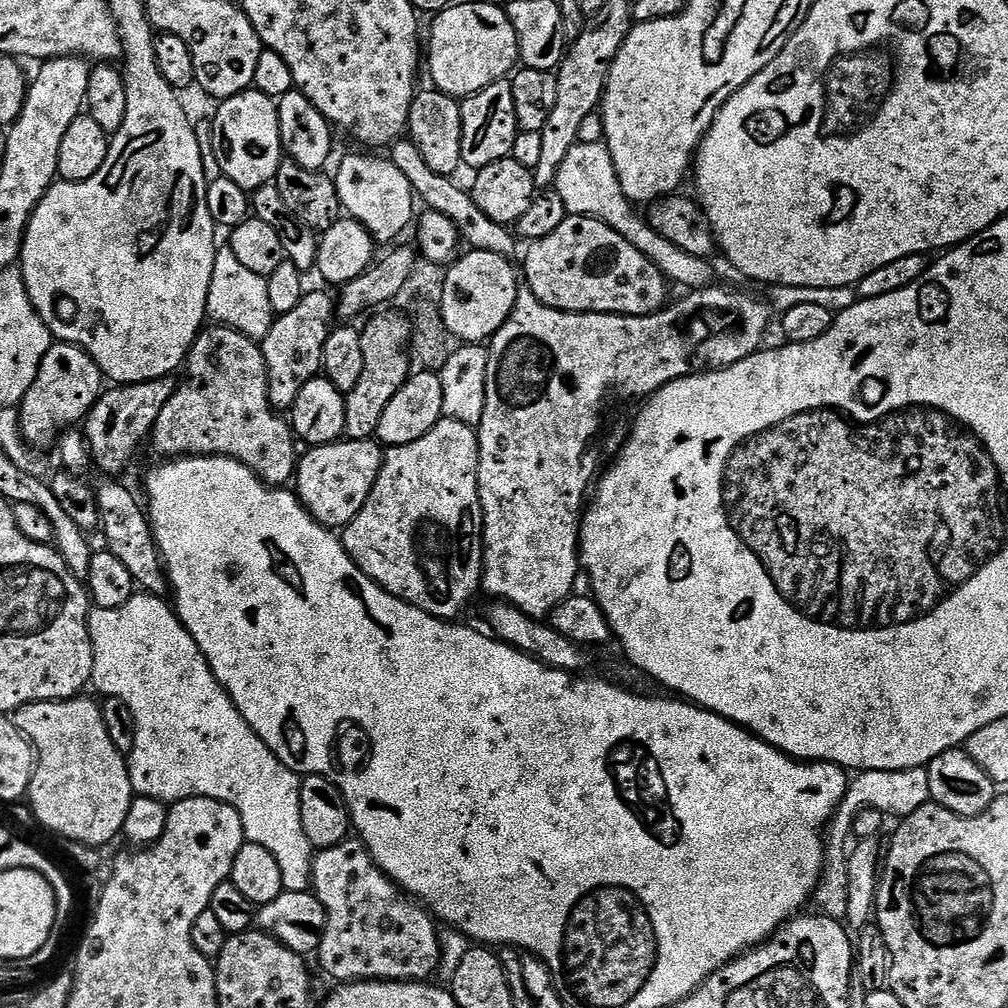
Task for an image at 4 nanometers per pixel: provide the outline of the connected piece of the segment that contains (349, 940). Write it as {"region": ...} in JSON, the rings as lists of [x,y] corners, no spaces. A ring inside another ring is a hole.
{"region":[[[343,840],[338,846],[321,848],[312,858],[311,891],[326,910],[326,926],[320,939],[320,964],[336,982],[353,980],[419,980],[428,982],[440,968],[440,932],[437,921],[423,903],[417,902],[392,881],[374,862],[364,841]]]}

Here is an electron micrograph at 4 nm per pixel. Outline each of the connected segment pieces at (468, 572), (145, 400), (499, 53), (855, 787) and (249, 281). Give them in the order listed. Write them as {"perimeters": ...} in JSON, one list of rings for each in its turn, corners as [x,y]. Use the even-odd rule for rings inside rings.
{"perimeters":[[[[441,418],[418,442],[410,442],[406,446],[388,448],[384,454],[382,470],[374,482],[374,490],[370,490],[370,498],[366,498],[366,506],[358,510],[358,514],[348,525],[342,529],[344,549],[350,554],[350,558],[360,567],[379,588],[384,588],[391,596],[402,598],[422,610],[426,614],[437,616],[439,620],[455,621],[456,616],[472,599],[476,592],[481,591],[484,579],[484,519],[482,518],[482,506],[478,498],[478,462],[480,461],[480,438],[475,427],[466,422]]],[[[165,378],[109,387],[88,411],[82,431],[88,440],[91,459],[102,471],[108,472],[104,474],[122,471],[131,462],[132,455],[139,450],[140,443],[149,439],[153,426],[158,422],[158,414],[166,402],[170,402],[178,387],[177,381],[173,380]]],[[[456,4],[435,13],[432,33],[426,36],[426,68],[432,75],[435,91],[445,92],[447,96],[463,98],[473,96],[478,90],[486,90],[494,82],[505,79],[517,67],[520,59],[518,38],[514,34],[514,26],[510,26],[510,18],[503,7],[496,4]]],[[[915,768],[912,771],[866,771],[859,773],[848,785],[846,795],[840,805],[836,807],[836,813],[832,815],[830,827],[826,832],[826,840],[829,845],[836,848],[843,846],[852,836],[854,818],[862,810],[868,808],[878,809],[903,818],[909,816],[914,810],[918,810],[924,804],[931,801],[929,794],[929,774],[925,768]]],[[[221,247],[214,258],[214,278],[210,278],[207,319],[217,325],[238,330],[246,334],[246,338],[263,342],[266,334],[270,334],[274,319],[267,285],[265,277],[252,273],[247,266],[242,266],[242,262],[238,262],[238,258],[234,258],[231,248]]]]}

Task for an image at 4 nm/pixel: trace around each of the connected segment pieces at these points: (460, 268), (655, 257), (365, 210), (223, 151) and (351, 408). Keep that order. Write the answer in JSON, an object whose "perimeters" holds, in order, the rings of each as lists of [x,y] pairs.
{"perimeters":[[[[468,250],[447,269],[449,272],[444,276],[444,285],[440,288],[438,303],[449,337],[456,339],[457,336],[456,340],[460,342],[484,342],[508,321],[509,314],[514,310],[518,291],[518,283],[516,284],[518,272],[517,269],[516,272],[512,269],[512,263],[513,261],[507,256],[499,256],[493,252]]],[[[603,141],[575,144],[562,160],[562,166],[559,167],[556,175],[554,190],[562,198],[569,215],[588,216],[605,222],[612,230],[622,235],[626,242],[645,254],[646,258],[650,258],[671,283],[675,285],[678,283],[686,290],[695,290],[709,287],[715,281],[713,280],[714,270],[708,260],[687,254],[680,247],[674,246],[636,213],[639,211],[632,201],[626,198],[621,183],[618,182],[613,158]]],[[[350,154],[343,158],[336,172],[335,188],[338,190],[343,211],[353,220],[367,228],[377,243],[393,243],[403,228],[413,223],[416,209],[415,192],[402,170],[391,159],[376,158],[374,154]]],[[[255,90],[239,92],[228,100],[219,101],[216,116],[211,117],[214,158],[221,166],[221,174],[230,178],[246,193],[275,181],[282,159],[278,134],[276,100]]],[[[403,315],[376,316],[360,333],[363,355],[362,376],[358,384],[346,393],[346,426],[344,436],[349,440],[371,440],[378,430],[382,410],[390,403],[390,398],[408,381],[410,367],[410,327]]]]}

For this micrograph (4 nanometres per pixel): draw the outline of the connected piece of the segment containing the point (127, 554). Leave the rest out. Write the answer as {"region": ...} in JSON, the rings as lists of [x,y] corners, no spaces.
{"region":[[[108,478],[101,488],[95,489],[96,505],[98,506],[98,514],[100,515],[99,531],[104,532],[104,540],[107,551],[114,554],[114,558],[118,558],[118,562],[122,562],[122,566],[126,566],[126,570],[130,570],[133,585],[137,589],[143,590],[145,593],[161,598],[169,595],[168,574],[164,571],[164,562],[160,555],[160,551],[156,548],[156,539],[152,533],[152,525],[149,524],[146,515],[146,508],[143,503],[136,501],[136,496],[124,484],[115,484],[115,479]]]}

